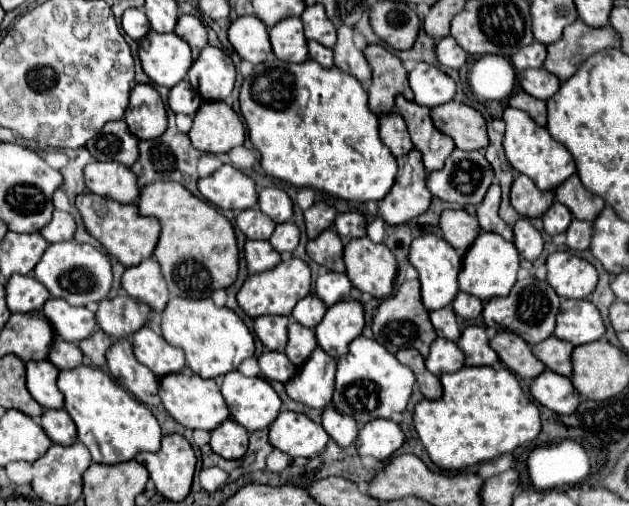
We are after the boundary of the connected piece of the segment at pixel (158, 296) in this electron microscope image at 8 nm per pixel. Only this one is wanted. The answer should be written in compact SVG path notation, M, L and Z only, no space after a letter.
M155 257L145 259L143 263L129 267L123 273L121 279L123 289L135 297L145 301L147 305L151 305L157 313L161 313L165 309L165 305L169 303L169 291L167 291L167 283L163 279L161 267L155 261Z

